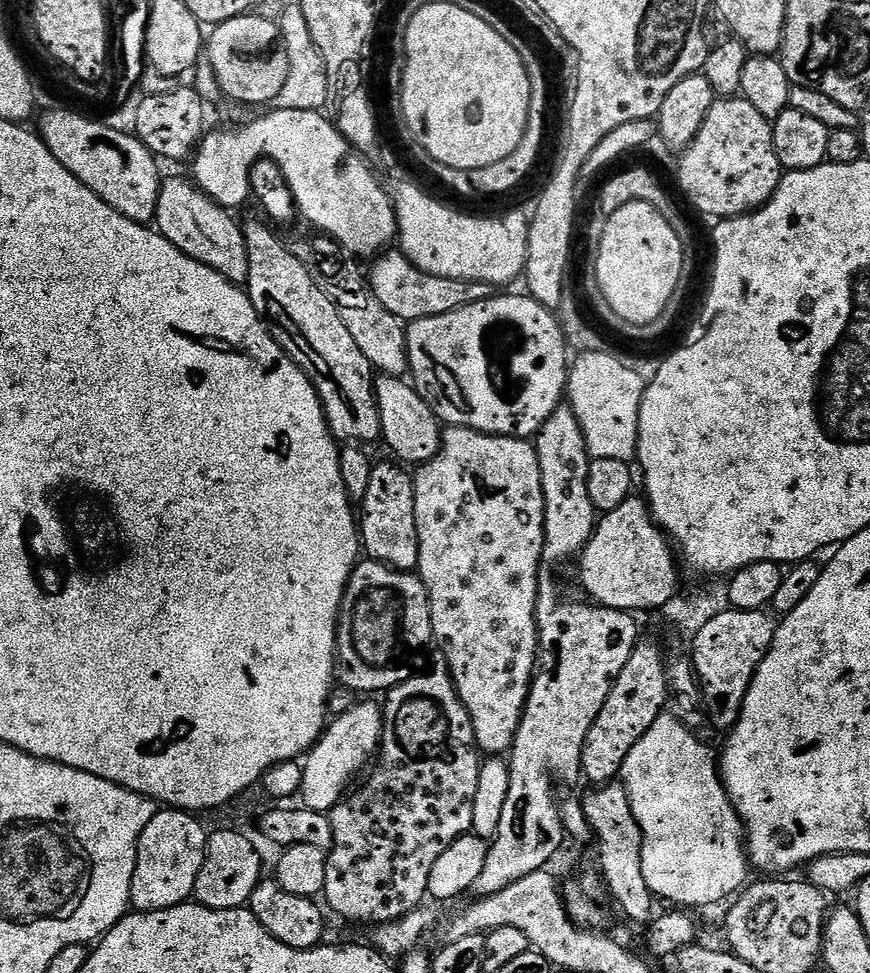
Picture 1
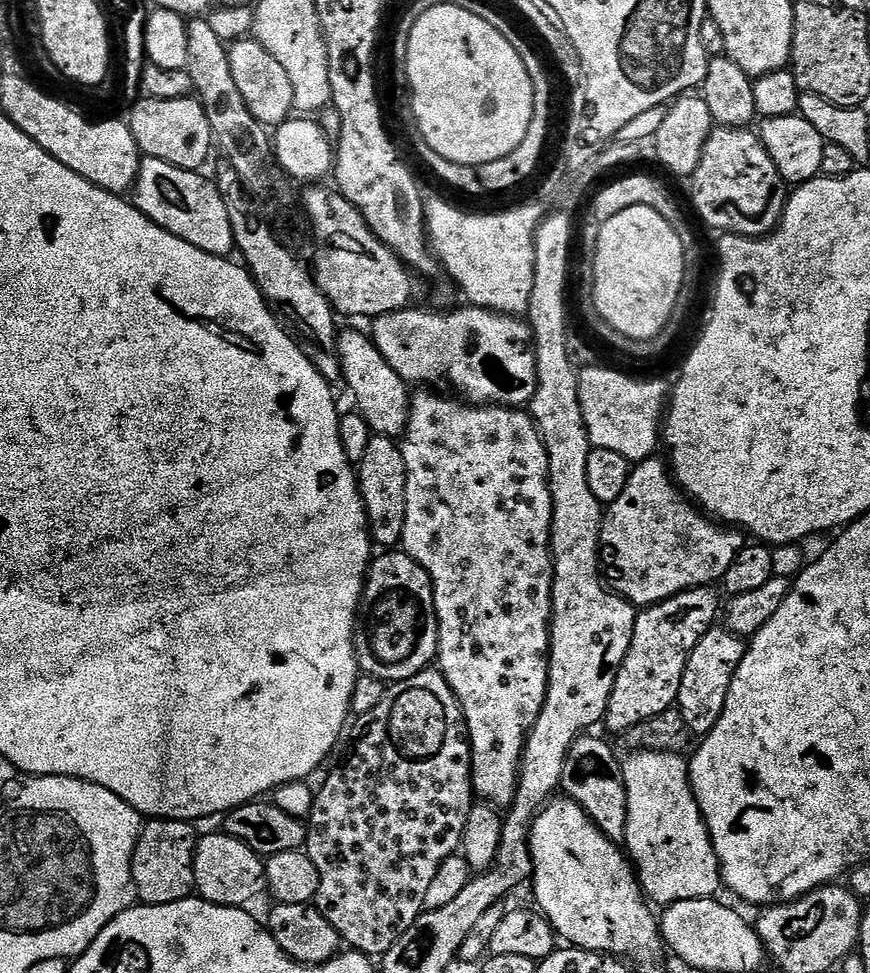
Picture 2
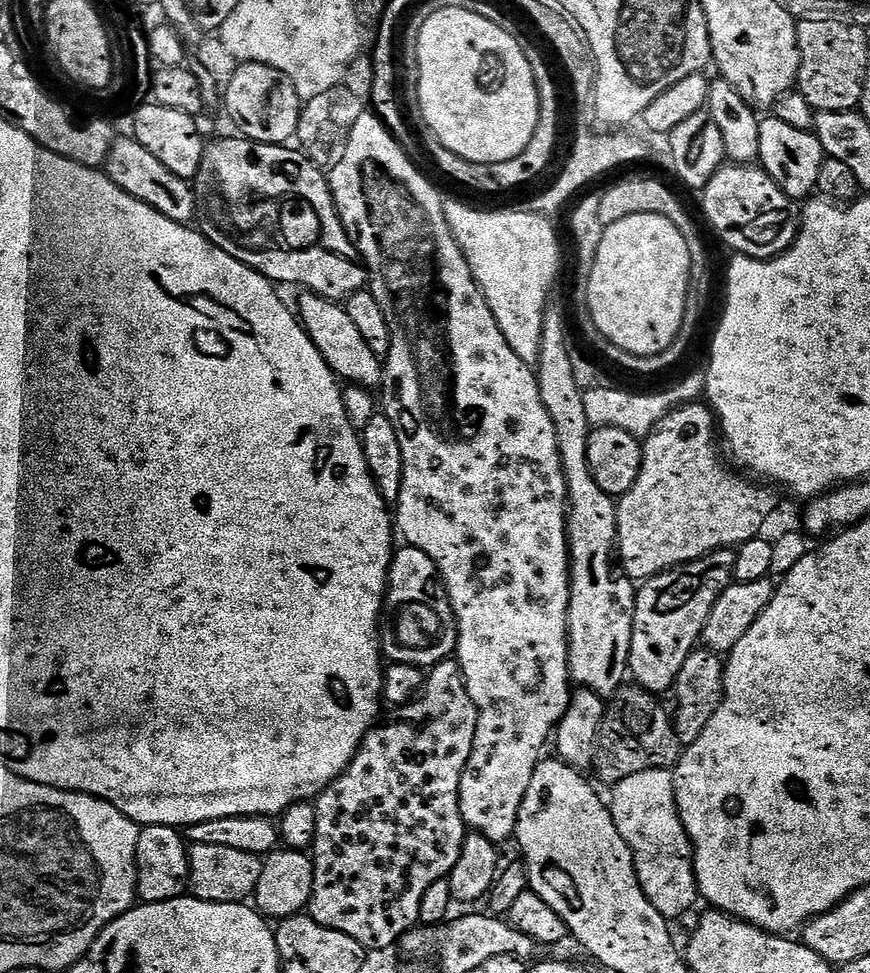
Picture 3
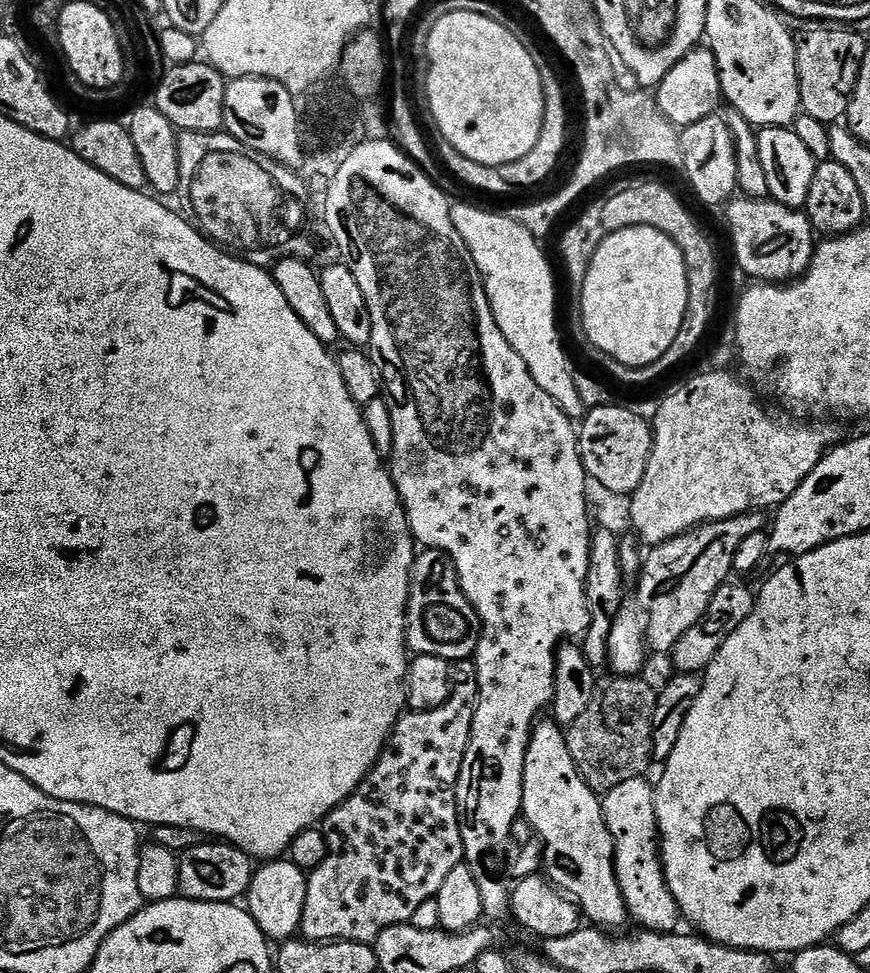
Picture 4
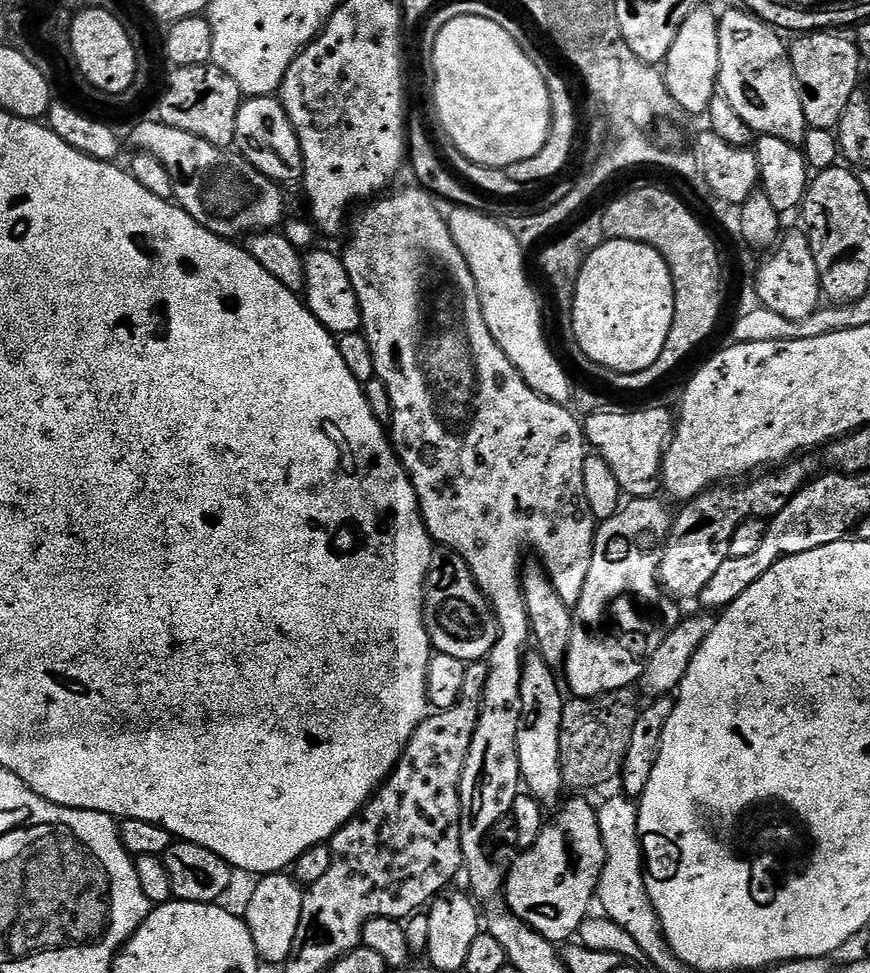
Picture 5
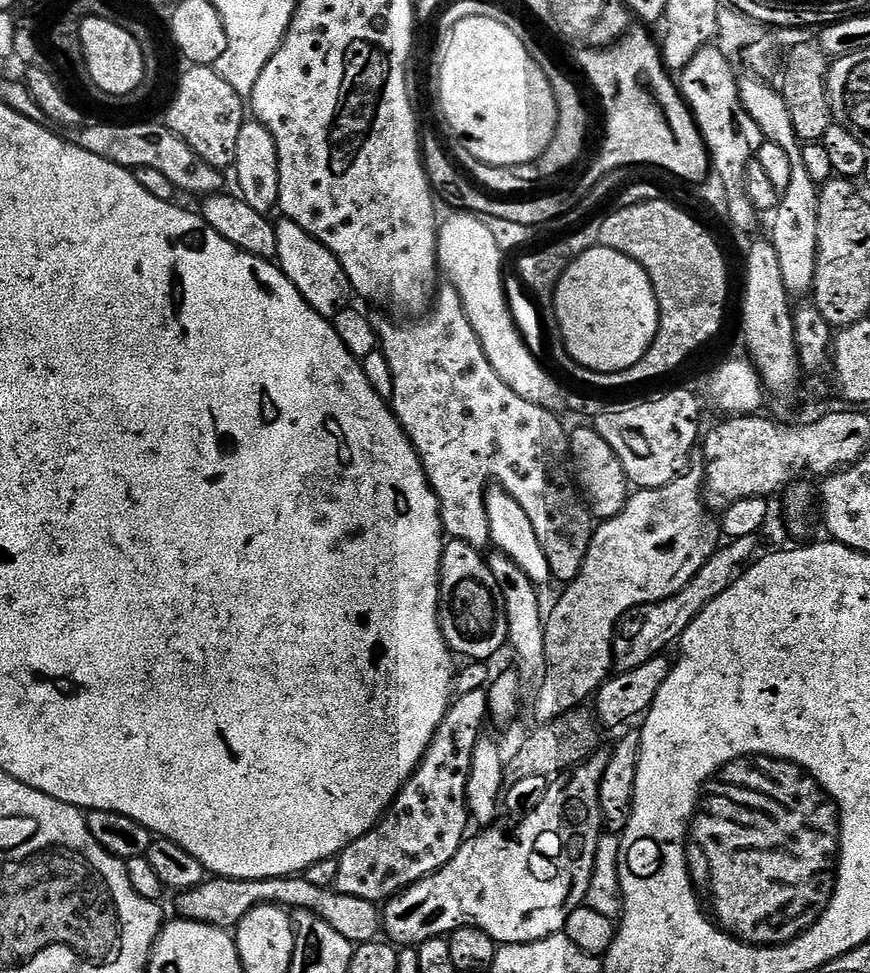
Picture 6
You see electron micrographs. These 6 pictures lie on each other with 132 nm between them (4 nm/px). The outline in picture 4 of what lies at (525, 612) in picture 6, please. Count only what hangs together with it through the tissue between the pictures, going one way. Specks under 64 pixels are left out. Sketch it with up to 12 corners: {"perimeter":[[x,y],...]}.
{"perimeter":[[552,718],[532,729],[522,816],[547,879],[593,925],[628,907],[598,793]]}

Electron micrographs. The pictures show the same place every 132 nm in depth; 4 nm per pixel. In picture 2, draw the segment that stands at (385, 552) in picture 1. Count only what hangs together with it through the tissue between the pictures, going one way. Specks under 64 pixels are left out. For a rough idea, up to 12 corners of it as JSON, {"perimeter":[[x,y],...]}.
{"perimeter":[[372,435],[358,479],[373,541],[395,549],[406,526],[406,458]]}

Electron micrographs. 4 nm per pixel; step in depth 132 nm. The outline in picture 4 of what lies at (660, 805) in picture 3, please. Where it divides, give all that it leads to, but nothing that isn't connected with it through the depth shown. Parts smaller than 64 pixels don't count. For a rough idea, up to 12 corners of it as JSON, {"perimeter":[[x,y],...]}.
{"perimeter":[[656,788],[603,793],[628,915],[649,932],[681,927],[664,877]]}

